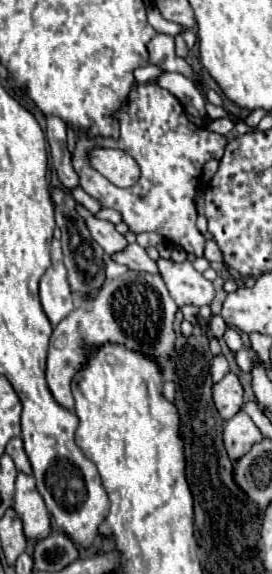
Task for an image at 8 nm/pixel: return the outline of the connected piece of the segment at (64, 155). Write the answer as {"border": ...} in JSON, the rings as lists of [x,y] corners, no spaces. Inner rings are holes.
{"border":[[[57,116],[47,118],[47,142],[50,148],[53,168],[64,189],[71,191],[79,186],[79,176],[71,164],[71,152],[67,150],[67,128],[65,122]]]}

